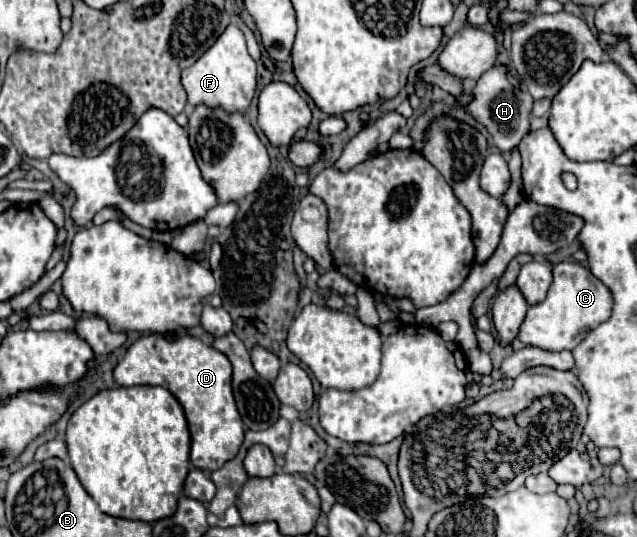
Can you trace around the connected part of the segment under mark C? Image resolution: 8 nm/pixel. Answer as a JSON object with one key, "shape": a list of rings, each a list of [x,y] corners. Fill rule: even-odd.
{"shape":[[[561,262],[553,268],[553,284],[549,286],[547,298],[539,304],[529,306],[523,324],[519,326],[517,338],[527,346],[539,346],[543,350],[559,352],[573,350],[577,346],[579,334],[587,334],[597,324],[611,316],[613,298],[607,286],[591,274],[589,268],[579,262]]]}

